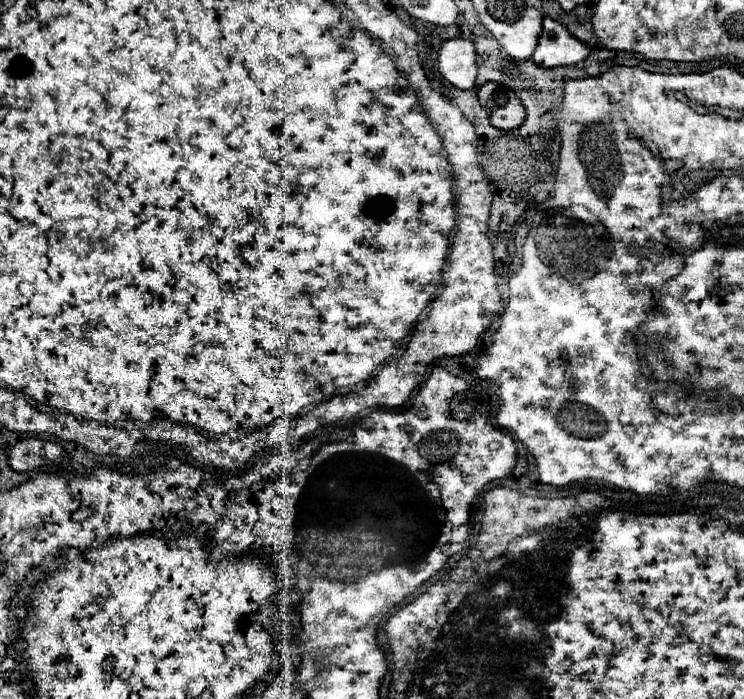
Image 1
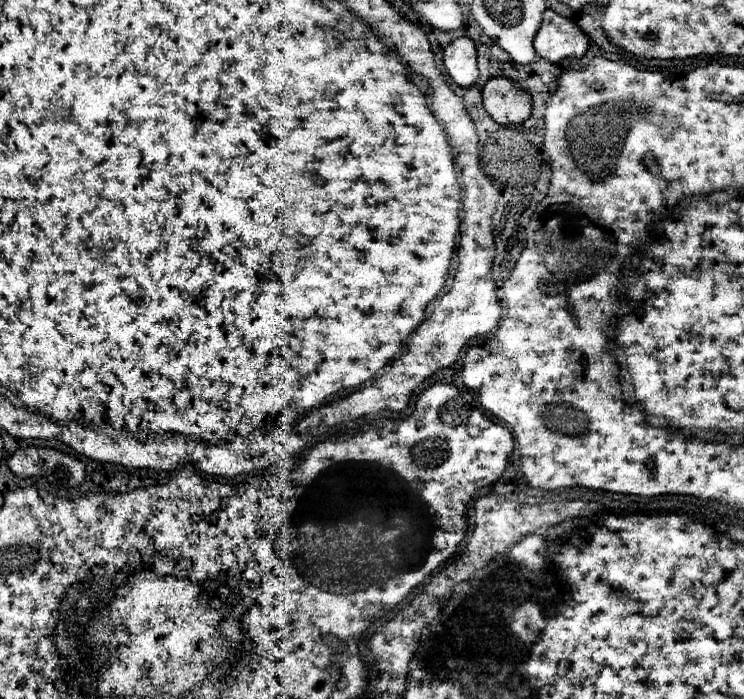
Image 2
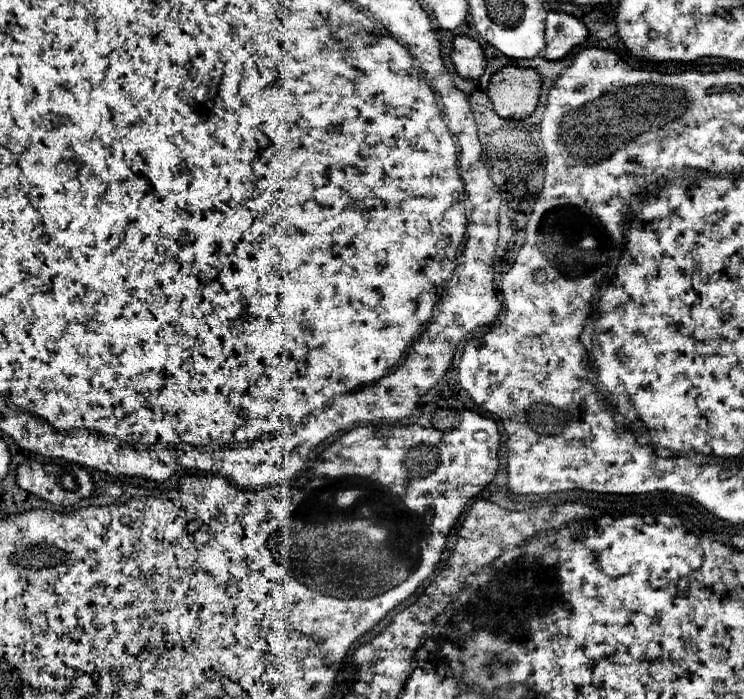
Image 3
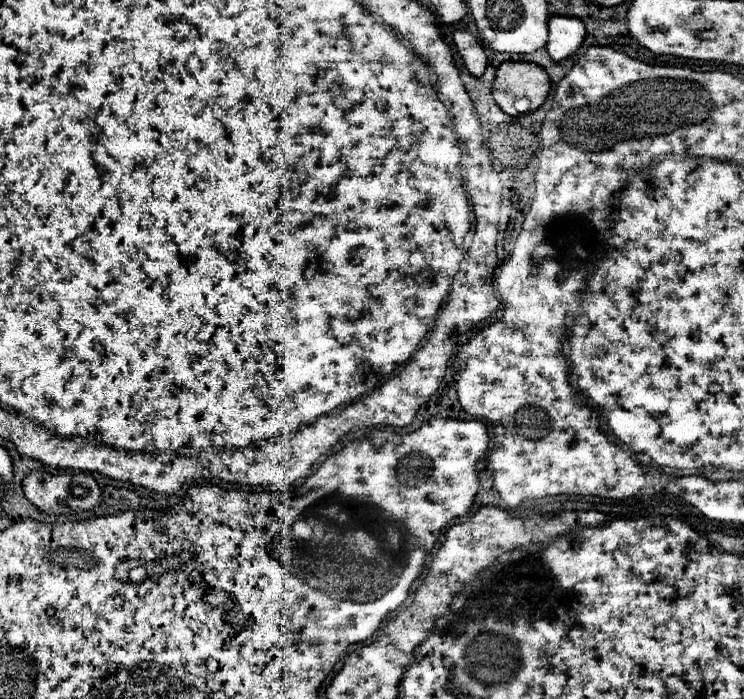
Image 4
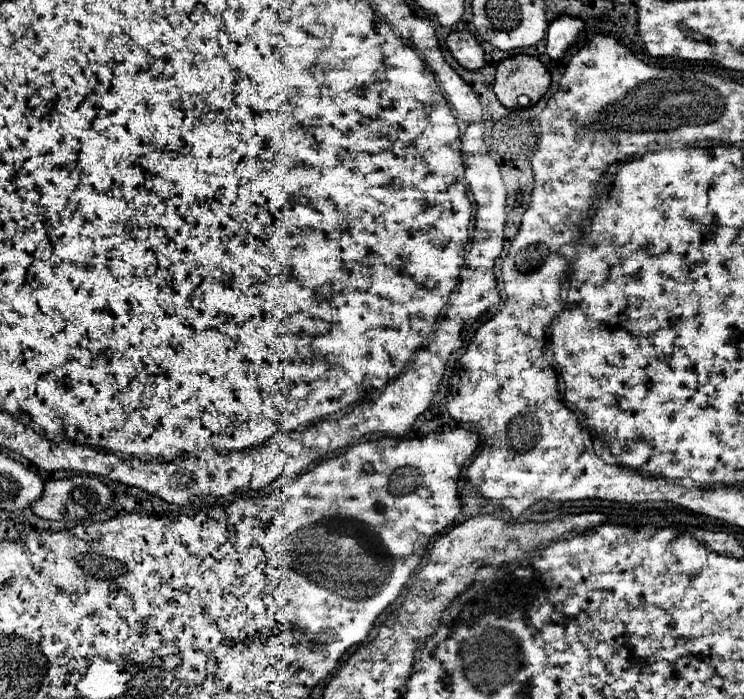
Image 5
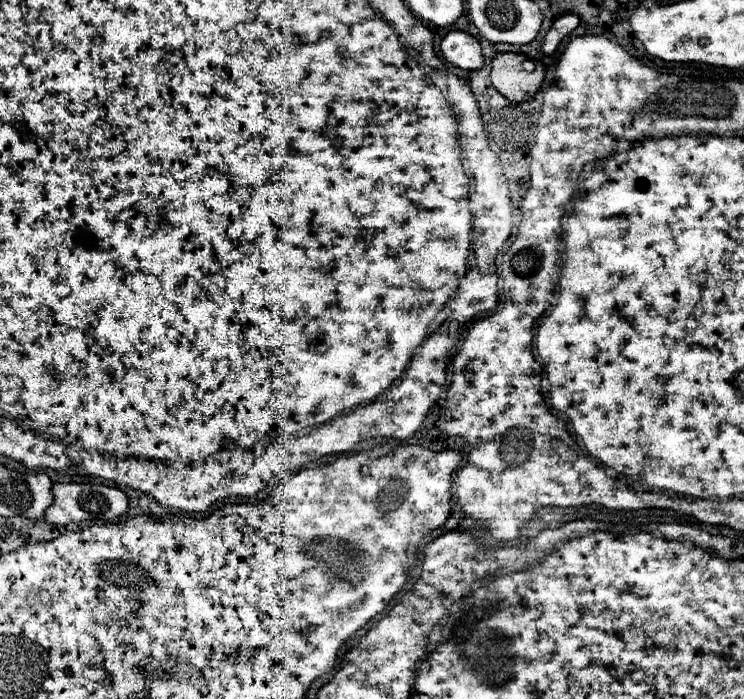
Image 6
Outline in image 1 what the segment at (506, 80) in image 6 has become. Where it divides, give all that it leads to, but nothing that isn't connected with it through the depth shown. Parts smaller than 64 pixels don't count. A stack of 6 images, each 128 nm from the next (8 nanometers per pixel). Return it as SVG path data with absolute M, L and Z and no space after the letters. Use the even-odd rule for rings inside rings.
M486 82L478 88L478 100L490 110L490 124L498 130L520 128L526 120L526 110L510 88L496 82Z

